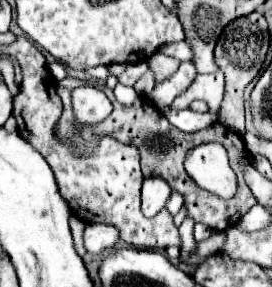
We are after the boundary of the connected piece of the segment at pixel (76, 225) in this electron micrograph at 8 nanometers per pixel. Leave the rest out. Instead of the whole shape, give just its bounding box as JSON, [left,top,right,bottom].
[69,216,85,256]

